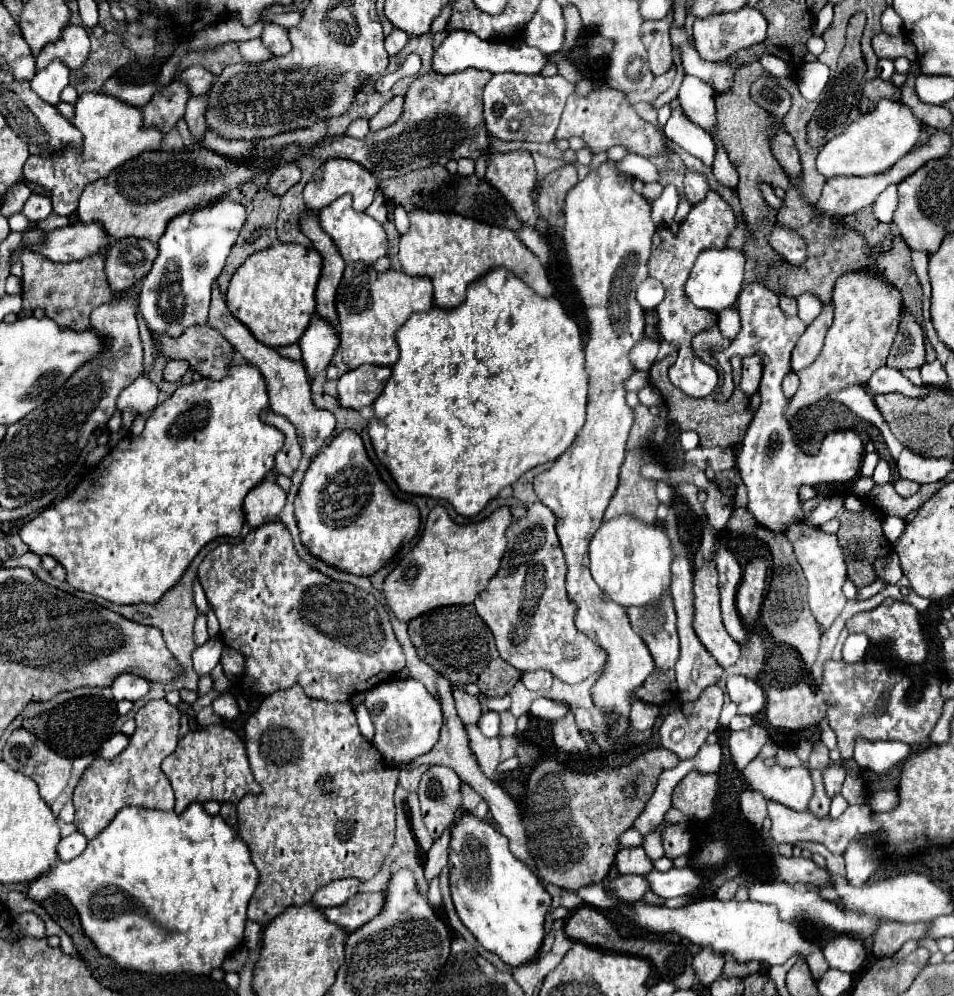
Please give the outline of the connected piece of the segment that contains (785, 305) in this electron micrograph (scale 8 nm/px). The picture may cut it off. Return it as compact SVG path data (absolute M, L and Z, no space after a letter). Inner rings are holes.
M784 294L779 295L779 305L785 316L797 316L797 300L796 298L785 296Z

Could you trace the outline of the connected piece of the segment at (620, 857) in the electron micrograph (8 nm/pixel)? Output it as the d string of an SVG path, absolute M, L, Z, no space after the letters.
M641 846L619 850L615 856L615 866L617 866L617 872L621 876L623 874L643 874L645 876L653 870L651 860L647 858L647 854Z

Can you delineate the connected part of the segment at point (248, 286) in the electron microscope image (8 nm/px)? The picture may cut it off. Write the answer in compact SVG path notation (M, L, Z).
M277 244L251 254L233 274L227 306L265 346L295 344L315 314L315 290L321 276L321 254L303 244Z

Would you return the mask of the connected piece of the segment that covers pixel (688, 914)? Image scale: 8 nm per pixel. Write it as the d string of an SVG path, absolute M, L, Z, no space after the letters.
M703 898L695 904L681 906L681 908L647 904L645 900L631 902L631 904L617 900L615 908L623 916L627 916L633 924L641 926L643 930L649 930L657 936L677 934L679 938L687 938L695 946L711 946L715 954L731 954L739 964L757 960L757 962L775 966L775 964L787 962L787 958L793 954L803 954L807 958L811 972L815 974L815 980L821 978L821 974L825 974L825 970L829 968L821 954L821 948L817 944L807 942L795 926L781 922L775 906L765 906L751 900L723 902L717 898Z

